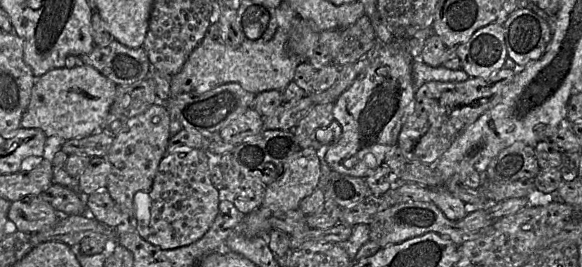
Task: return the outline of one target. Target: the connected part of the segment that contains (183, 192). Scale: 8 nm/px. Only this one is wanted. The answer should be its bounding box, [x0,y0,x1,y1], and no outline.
[135,149,220,250]

